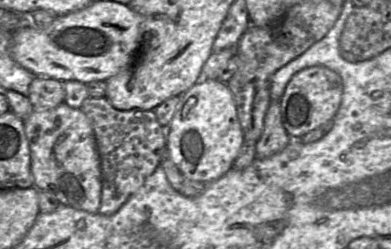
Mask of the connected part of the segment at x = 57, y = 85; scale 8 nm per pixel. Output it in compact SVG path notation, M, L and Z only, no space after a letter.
M35 77L28 98L34 110L52 109L65 101L64 82L50 77Z

